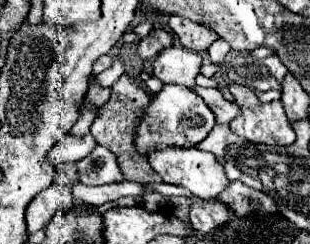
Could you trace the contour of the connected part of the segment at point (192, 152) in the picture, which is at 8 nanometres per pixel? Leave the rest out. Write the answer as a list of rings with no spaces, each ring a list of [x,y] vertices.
[[[167,146],[167,148],[155,148],[149,152],[149,164],[151,168],[163,178],[167,184],[177,184],[187,188],[191,194],[201,196],[201,198],[217,198],[219,192],[225,188],[225,172],[221,170],[221,164],[217,158],[209,152],[201,152],[197,148],[177,148],[177,146]]]

